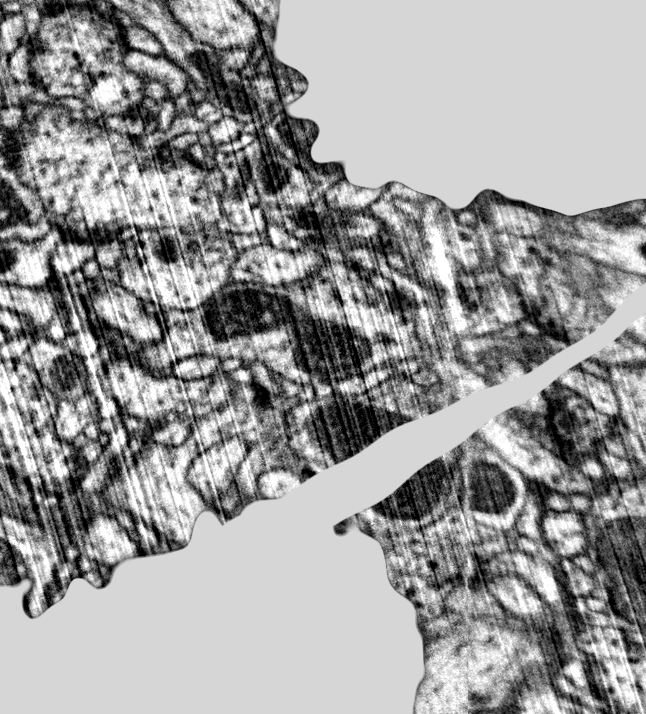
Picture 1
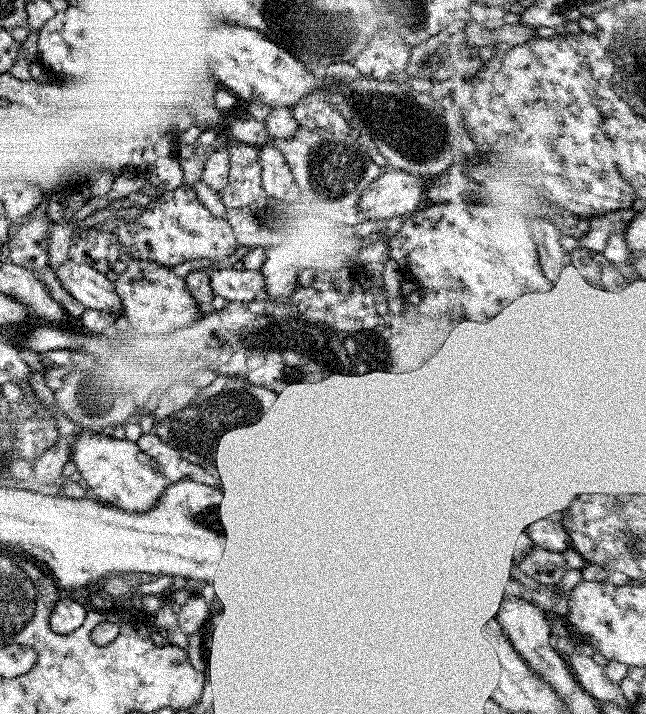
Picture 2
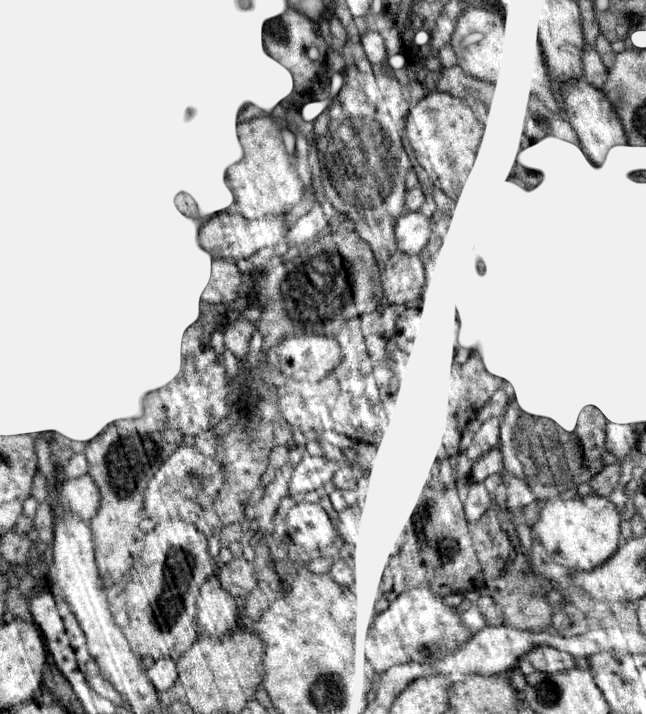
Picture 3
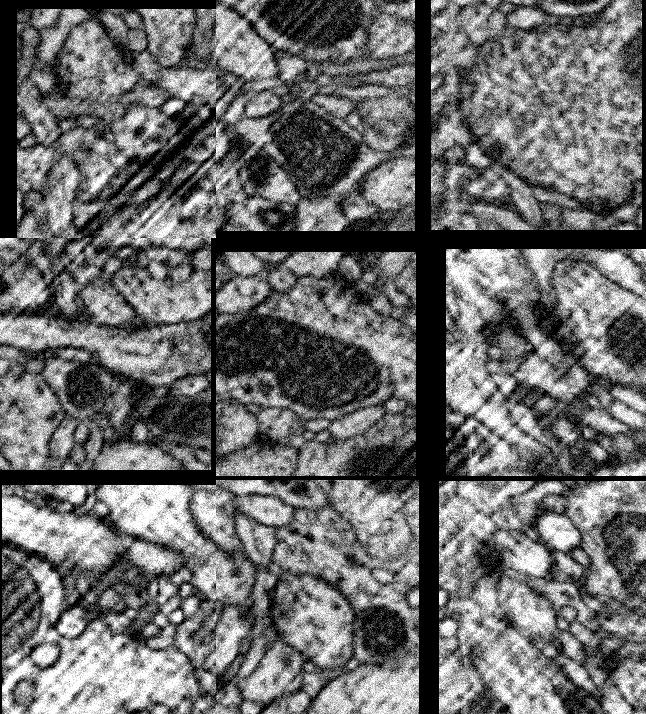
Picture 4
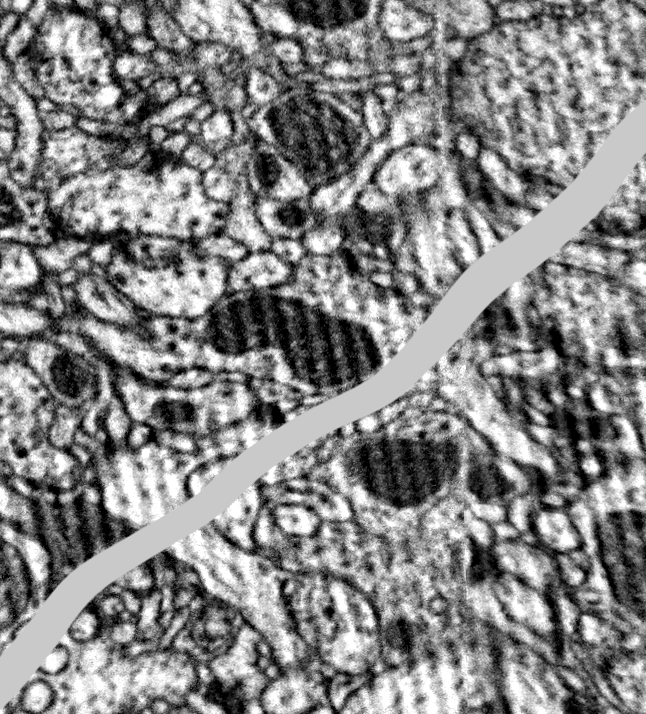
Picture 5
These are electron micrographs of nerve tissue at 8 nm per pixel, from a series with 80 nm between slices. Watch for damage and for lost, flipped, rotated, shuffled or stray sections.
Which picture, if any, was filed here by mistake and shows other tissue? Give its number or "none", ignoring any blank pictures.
3

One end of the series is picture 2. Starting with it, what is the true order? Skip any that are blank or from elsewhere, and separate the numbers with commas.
2, 4, 5, 1

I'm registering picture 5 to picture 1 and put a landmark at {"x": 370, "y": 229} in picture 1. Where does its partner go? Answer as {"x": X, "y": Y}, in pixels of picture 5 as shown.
{"x": 363, "y": 222}

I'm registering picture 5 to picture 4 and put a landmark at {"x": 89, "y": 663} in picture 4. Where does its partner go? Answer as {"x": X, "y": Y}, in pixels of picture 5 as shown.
{"x": 98, "y": 668}

